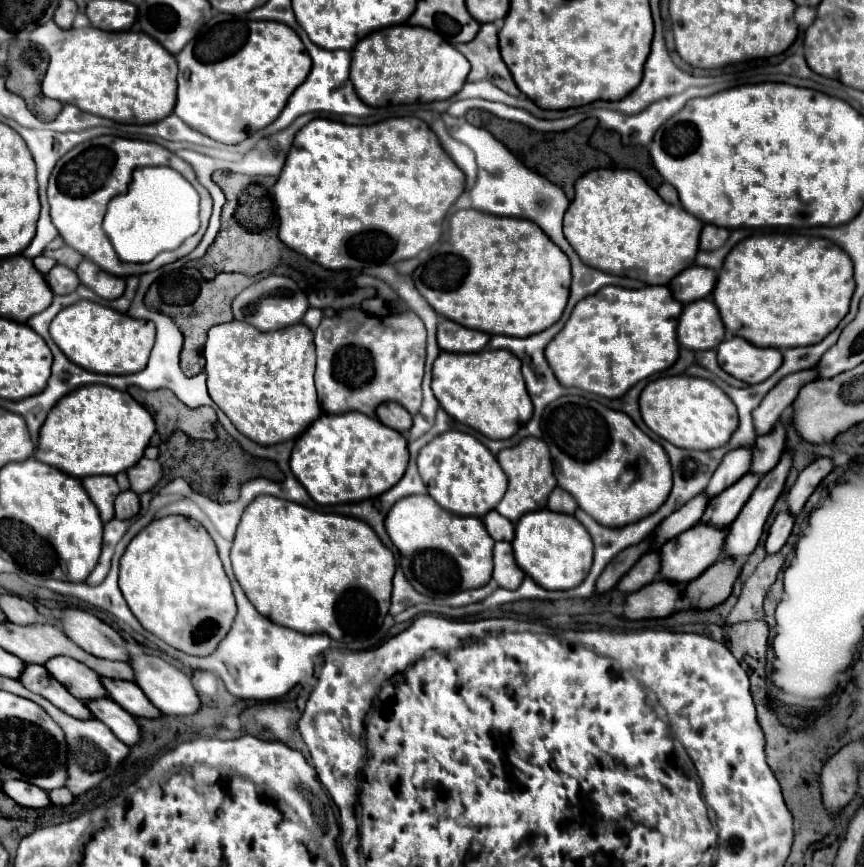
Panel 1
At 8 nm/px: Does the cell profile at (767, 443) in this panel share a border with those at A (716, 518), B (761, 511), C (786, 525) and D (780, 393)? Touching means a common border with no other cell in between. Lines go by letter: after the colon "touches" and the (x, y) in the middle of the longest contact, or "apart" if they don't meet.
A: touches (755, 473)
B: touches (775, 465)
C: apart
D: touches (768, 432)

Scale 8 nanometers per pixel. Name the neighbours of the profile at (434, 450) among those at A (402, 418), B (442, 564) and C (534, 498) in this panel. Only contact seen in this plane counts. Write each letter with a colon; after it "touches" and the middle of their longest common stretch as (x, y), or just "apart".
A: apart
B: touches (451, 511)
C: touches (506, 477)

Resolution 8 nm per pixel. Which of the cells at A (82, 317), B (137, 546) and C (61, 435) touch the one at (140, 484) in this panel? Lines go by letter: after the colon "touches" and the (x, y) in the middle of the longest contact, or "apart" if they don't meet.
A: apart
B: apart
C: touches (134, 464)

